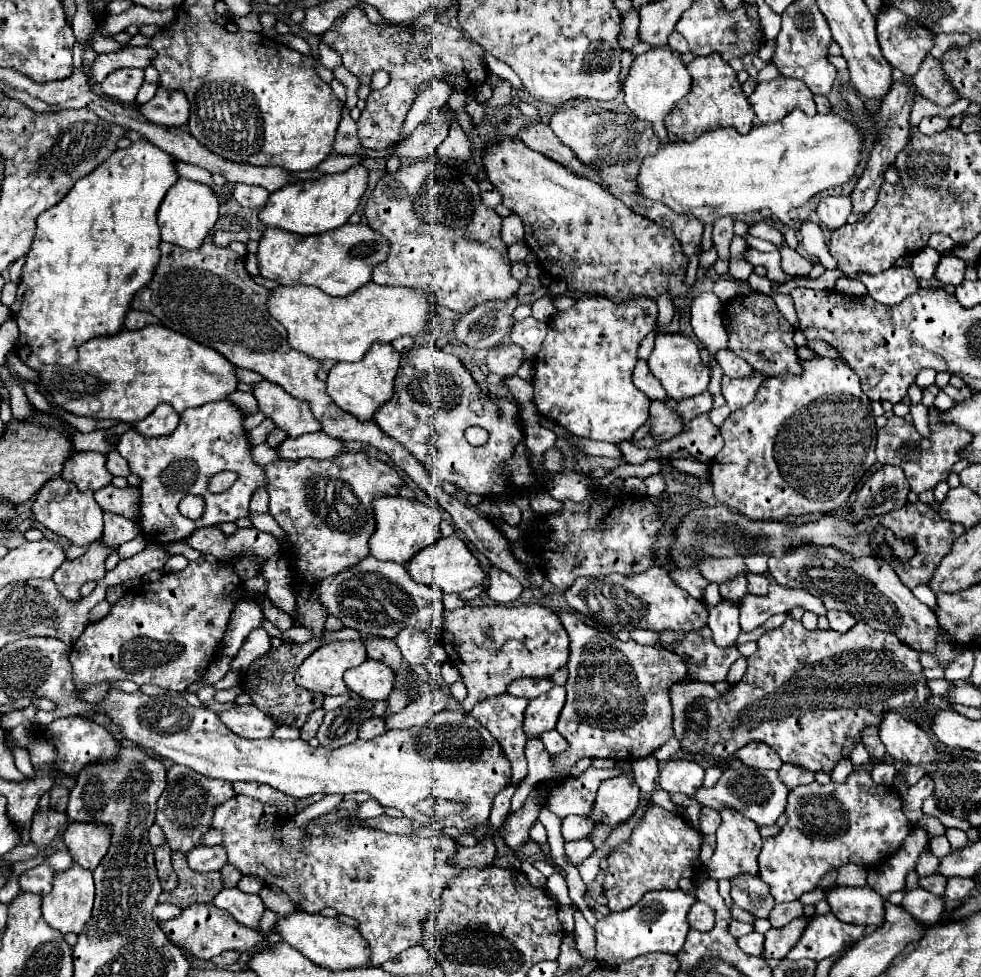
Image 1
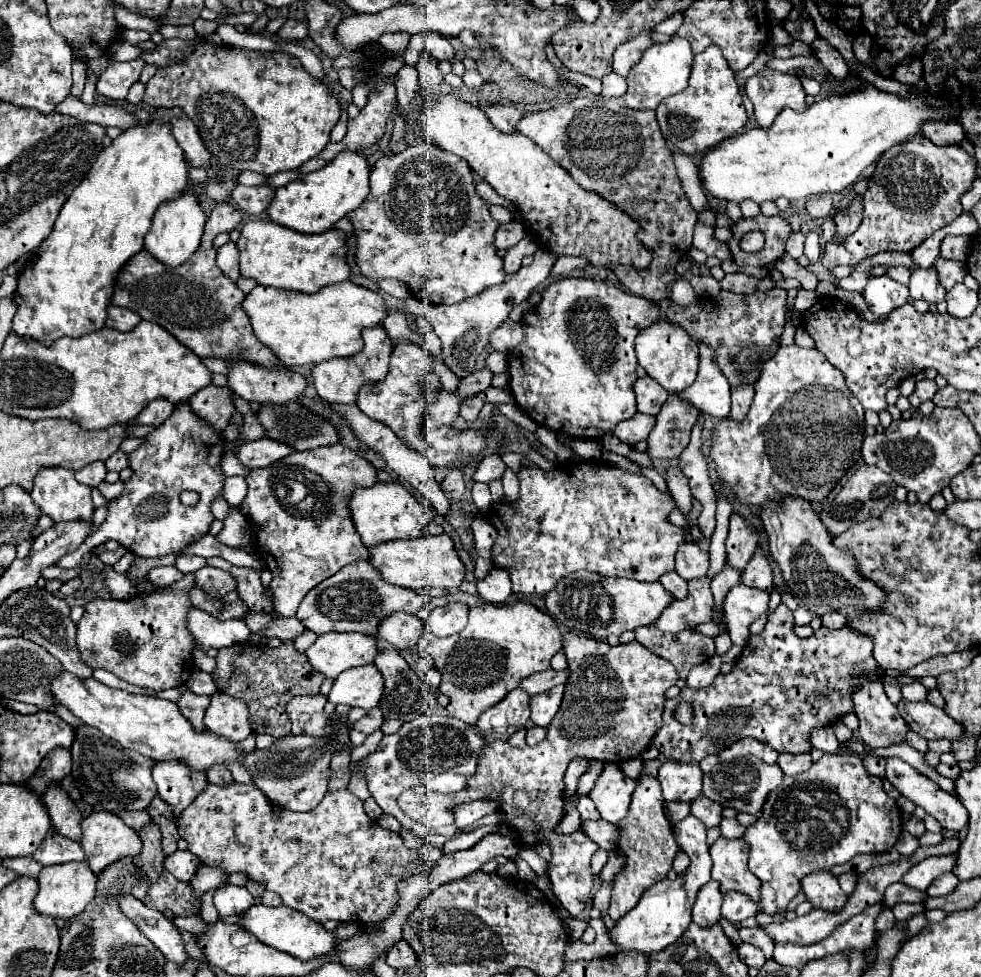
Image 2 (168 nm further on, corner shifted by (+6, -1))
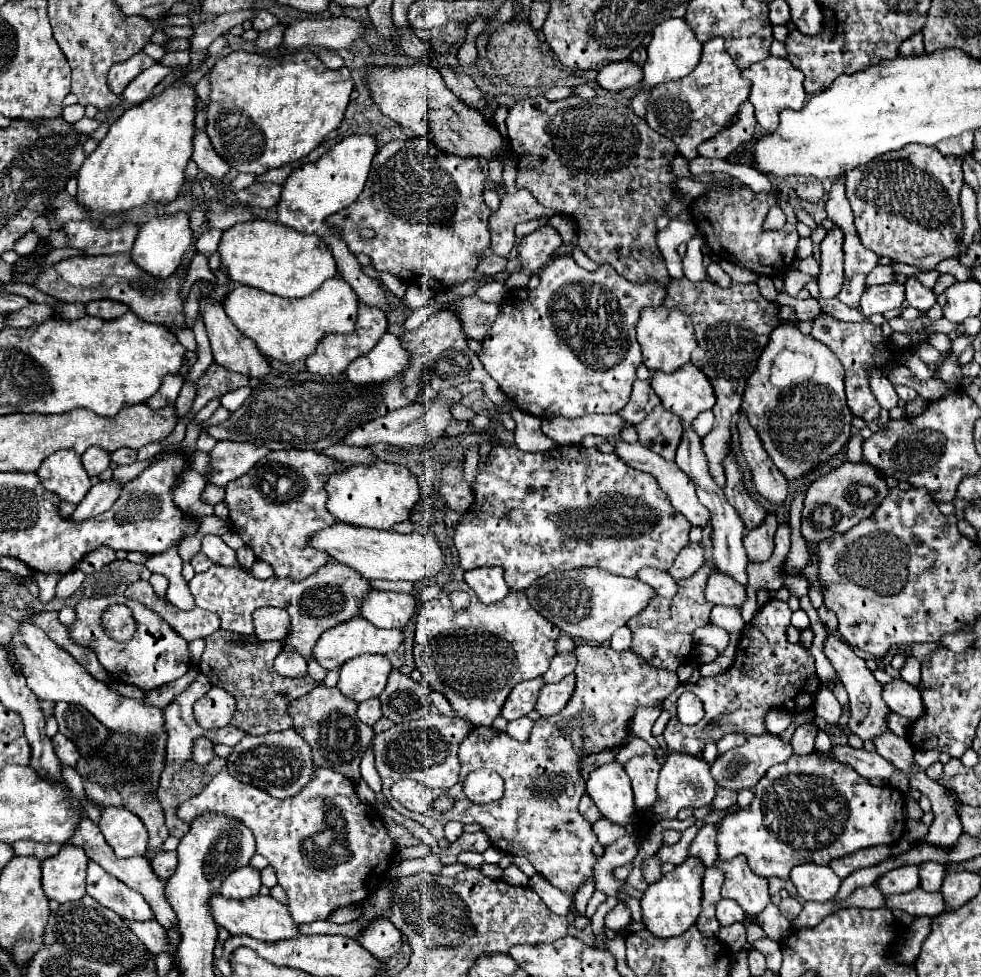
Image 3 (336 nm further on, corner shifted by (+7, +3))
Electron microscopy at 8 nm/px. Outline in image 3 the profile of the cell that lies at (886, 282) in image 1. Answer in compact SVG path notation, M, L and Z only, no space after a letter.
M903 283L871 285L861 295L861 311L863 311L863 315L885 313L885 309L901 307L903 301L905 301L905 287L903 287Z

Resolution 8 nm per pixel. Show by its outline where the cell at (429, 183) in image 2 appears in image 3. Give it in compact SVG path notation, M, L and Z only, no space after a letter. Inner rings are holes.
M413 137L405 141L389 141L375 157L365 183L365 191L357 203L349 205L345 211L329 217L329 225L343 229L345 239L353 255L365 253L371 257L371 265L377 271L387 271L397 275L407 285L421 285L429 291L447 291L469 279L485 281L487 277L477 271L481 261L481 251L489 247L489 217L491 209L483 203L481 193L485 189L485 175L479 159L465 159L453 153L441 151L427 137ZM363 229L373 229L375 237L371 241L361 239Z

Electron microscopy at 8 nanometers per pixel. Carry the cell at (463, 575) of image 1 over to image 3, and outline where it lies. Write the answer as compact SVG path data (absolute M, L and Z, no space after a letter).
M337 523L327 531L317 533L311 539L313 547L331 553L339 563L355 567L367 579L389 579L389 581L423 581L425 577L435 577L445 567L445 555L439 547L439 541L433 535L409 533L401 535L397 531L375 531L365 527L353 527Z

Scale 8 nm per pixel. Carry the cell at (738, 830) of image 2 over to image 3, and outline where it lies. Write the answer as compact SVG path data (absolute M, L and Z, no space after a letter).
M707 823L699 829L697 837L689 847L689 855L699 857L705 863L705 867L711 867L715 863L717 859L717 825L715 823Z

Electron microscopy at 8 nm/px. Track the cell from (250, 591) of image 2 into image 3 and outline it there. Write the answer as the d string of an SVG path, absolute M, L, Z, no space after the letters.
M243 547L243 549L237 551L237 561L239 561L239 567L241 567L243 571L251 573L251 567L253 567L253 563L255 563L257 559L255 559L253 551L249 551L249 547Z

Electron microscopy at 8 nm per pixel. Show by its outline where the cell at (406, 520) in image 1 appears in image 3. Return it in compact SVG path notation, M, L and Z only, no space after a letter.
M377 461L369 467L347 467L341 475L329 477L325 489L329 493L327 507L337 521L379 531L393 529L393 525L407 521L419 503L419 483L413 473L407 467L385 461Z

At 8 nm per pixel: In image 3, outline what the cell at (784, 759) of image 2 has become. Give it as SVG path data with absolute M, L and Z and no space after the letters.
M801 725L795 729L789 745L793 747L793 753L795 755L809 755L811 751L815 751L815 735L817 735L817 729L811 727L811 725Z

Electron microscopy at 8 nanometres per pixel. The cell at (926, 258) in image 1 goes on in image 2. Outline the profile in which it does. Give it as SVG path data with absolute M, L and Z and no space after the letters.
M888 267L886 275L898 283L908 283L910 281L910 269L908 267Z

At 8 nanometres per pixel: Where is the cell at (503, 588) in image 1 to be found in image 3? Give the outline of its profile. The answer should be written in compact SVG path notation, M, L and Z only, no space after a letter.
M477 567L465 573L465 583L477 593L483 603L497 603L505 599L509 587L503 579L501 567Z

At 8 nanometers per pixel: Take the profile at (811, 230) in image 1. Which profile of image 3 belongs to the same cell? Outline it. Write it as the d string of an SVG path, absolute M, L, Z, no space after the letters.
M815 257L801 259L801 261L799 261L799 271L803 271L803 273L809 273L809 275L817 277L817 275L819 275L819 263L815 261Z

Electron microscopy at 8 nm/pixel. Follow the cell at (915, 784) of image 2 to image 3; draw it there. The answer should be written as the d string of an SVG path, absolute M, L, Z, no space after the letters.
M849 745L845 747L833 747L829 751L831 755L837 755L837 759L841 759L841 763L851 765L859 775L873 779L889 779L895 773L895 767L891 761L883 759L879 753L869 753L865 749L853 749Z

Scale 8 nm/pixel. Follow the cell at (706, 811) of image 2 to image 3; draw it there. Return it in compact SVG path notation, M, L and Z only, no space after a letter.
M717 789L717 795L715 795L715 799L713 799L713 809L727 809L727 807L731 807L731 805L735 805L735 801L737 801L737 793L731 793L731 791L725 791L725 789Z

